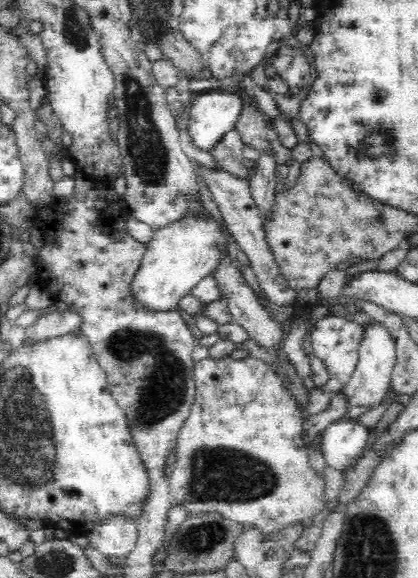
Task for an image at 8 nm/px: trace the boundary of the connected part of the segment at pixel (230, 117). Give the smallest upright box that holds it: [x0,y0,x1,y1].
[188,89,243,151]

